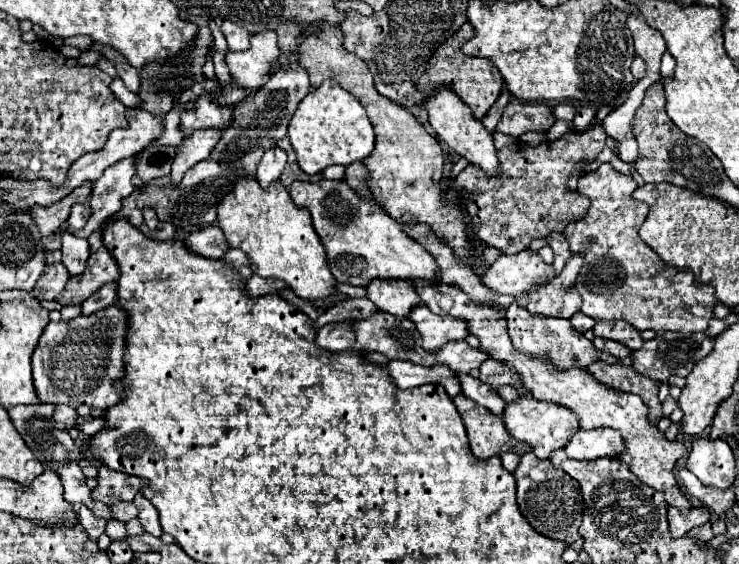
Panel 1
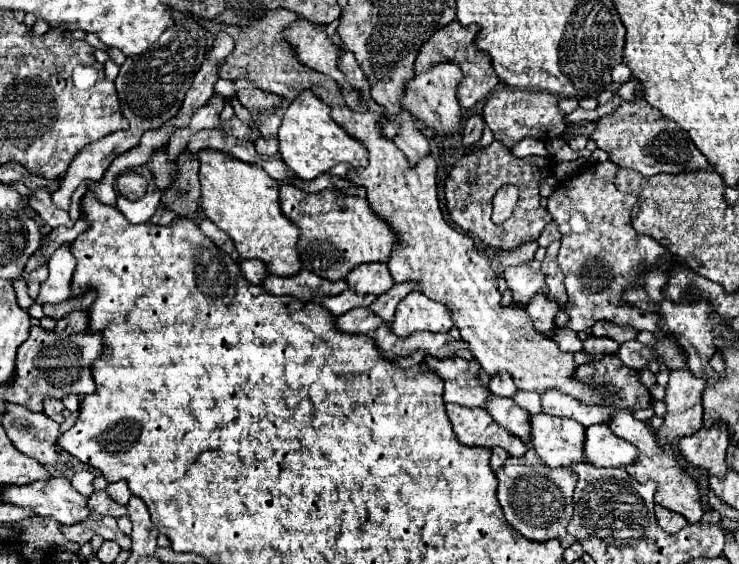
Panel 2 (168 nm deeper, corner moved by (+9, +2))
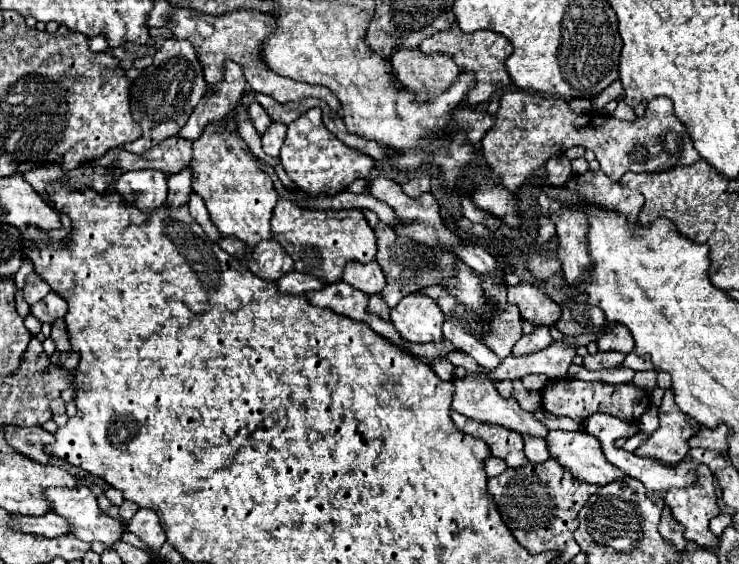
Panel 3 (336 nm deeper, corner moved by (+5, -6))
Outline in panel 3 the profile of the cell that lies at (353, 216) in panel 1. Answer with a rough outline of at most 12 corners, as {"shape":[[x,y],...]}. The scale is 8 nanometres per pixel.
{"shape":[[279,198],[271,228],[297,272],[339,282],[371,262],[361,210],[297,208]]}

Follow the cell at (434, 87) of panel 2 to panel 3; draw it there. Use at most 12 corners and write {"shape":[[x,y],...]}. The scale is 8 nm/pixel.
{"shape":[[397,48],[391,64],[421,100],[447,90],[457,64],[445,54]]}

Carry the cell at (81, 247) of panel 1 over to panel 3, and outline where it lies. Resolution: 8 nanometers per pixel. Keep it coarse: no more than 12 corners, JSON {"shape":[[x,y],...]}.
{"shape":[[55,292],[43,304],[31,306],[31,314],[43,324],[53,324],[67,314],[67,304]]}

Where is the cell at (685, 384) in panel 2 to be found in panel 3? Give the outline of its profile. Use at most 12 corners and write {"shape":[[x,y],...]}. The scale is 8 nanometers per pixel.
{"shape":[[673,390],[659,406],[659,428],[635,454],[679,464],[699,424],[677,408]]}

